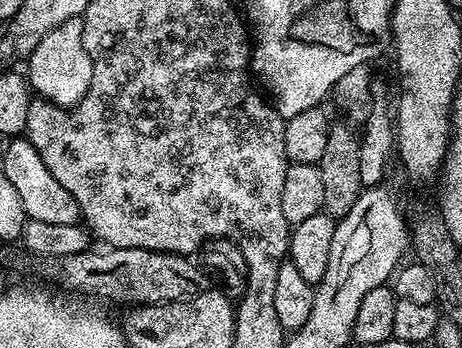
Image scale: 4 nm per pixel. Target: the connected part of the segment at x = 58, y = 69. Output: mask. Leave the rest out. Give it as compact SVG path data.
M82 19L61 22L53 30L43 33L41 42L26 61L25 75L34 91L44 100L70 109L87 93L93 78L91 53L83 48Z

